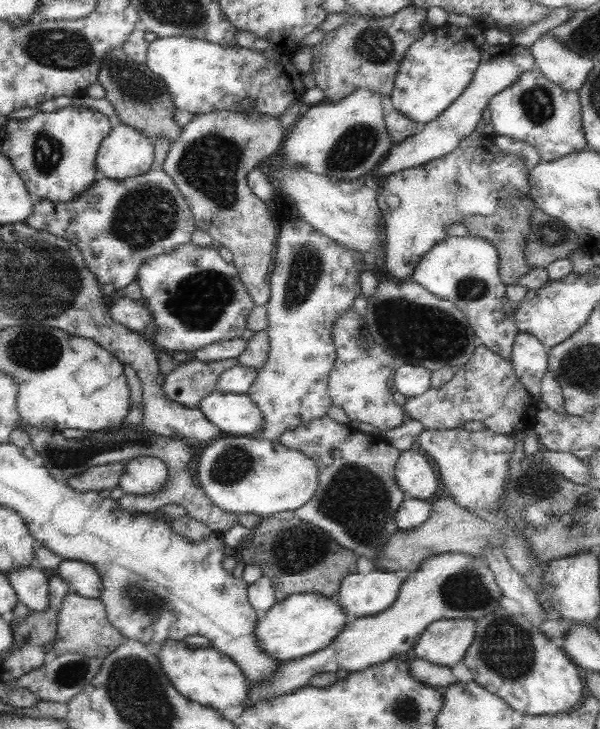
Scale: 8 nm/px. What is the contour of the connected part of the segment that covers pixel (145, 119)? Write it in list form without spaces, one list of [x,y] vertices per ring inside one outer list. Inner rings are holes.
[[[111,50],[101,60],[101,66],[97,72],[97,84],[105,90],[105,100],[113,106],[113,112],[123,126],[129,126],[145,134],[149,140],[155,140],[161,136],[161,138],[167,138],[169,142],[175,142],[179,138],[181,128],[175,126],[173,122],[173,114],[177,112],[175,104],[167,94],[165,84],[155,74],[151,74],[145,68],[145,64],[135,64],[125,56],[125,52]]]

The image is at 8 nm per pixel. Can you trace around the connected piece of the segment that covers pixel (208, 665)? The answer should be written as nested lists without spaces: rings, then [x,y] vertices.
[[[167,640],[165,644],[161,644],[161,650],[157,652],[157,664],[163,676],[169,678],[171,686],[179,694],[211,710],[225,710],[229,706],[245,706],[245,700],[249,698],[249,682],[245,680],[241,670],[231,662],[231,658],[227,658],[225,654],[213,648],[193,650],[181,640],[179,642]]]

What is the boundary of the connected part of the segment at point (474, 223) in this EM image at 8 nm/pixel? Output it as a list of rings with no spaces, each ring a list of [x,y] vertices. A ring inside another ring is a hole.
[[[503,198],[497,204],[497,210],[489,216],[469,216],[461,224],[467,228],[467,234],[473,238],[485,238],[491,246],[495,246],[499,254],[499,278],[505,286],[515,286],[515,282],[525,276],[531,268],[525,262],[525,242],[529,236],[529,222],[533,214],[535,202],[527,198]]]

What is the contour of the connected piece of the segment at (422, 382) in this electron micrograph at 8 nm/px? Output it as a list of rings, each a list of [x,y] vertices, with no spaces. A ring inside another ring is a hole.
[[[397,364],[391,380],[393,380],[395,390],[409,400],[409,398],[421,396],[425,390],[431,388],[431,370],[423,366]]]

